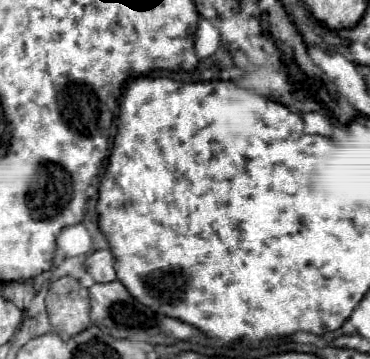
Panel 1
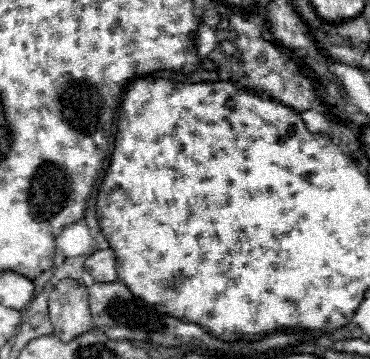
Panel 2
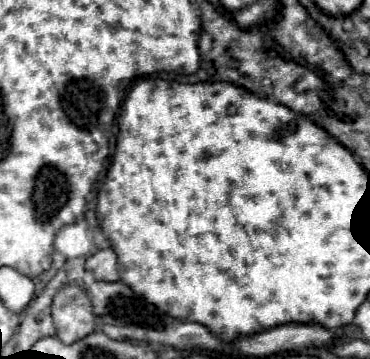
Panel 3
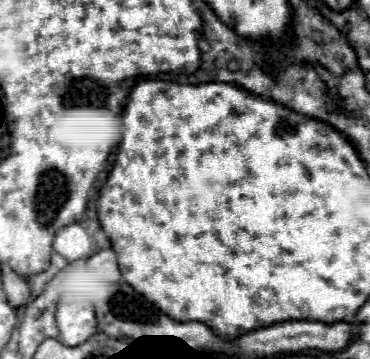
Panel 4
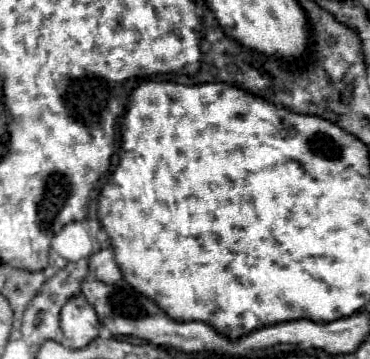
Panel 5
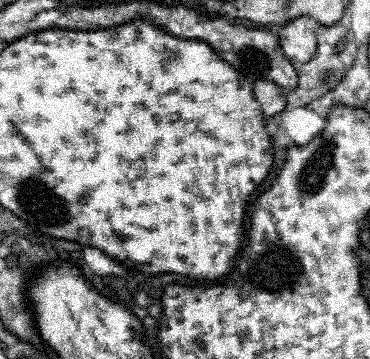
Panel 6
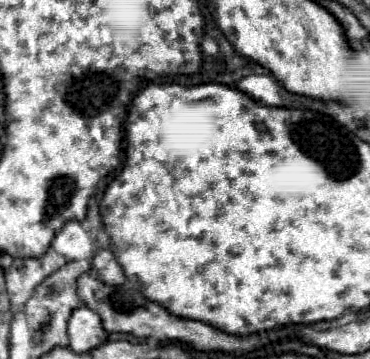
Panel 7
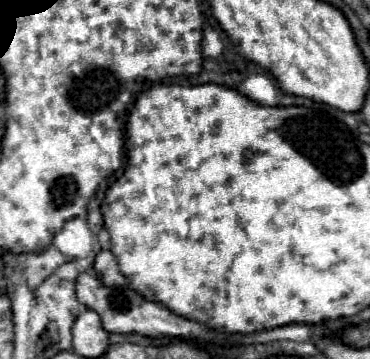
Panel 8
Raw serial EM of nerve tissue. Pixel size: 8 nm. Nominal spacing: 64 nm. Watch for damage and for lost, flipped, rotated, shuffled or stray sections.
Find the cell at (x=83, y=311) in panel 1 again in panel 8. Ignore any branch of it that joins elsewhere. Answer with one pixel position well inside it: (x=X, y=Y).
(x=91, y=341)

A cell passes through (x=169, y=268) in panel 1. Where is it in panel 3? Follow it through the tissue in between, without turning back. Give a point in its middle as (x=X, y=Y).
(x=261, y=220)

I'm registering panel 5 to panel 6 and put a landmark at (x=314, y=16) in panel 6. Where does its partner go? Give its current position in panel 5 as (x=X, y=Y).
(x=67, y=351)

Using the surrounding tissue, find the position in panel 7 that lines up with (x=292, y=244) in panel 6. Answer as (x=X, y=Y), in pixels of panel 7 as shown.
(x=74, y=122)

